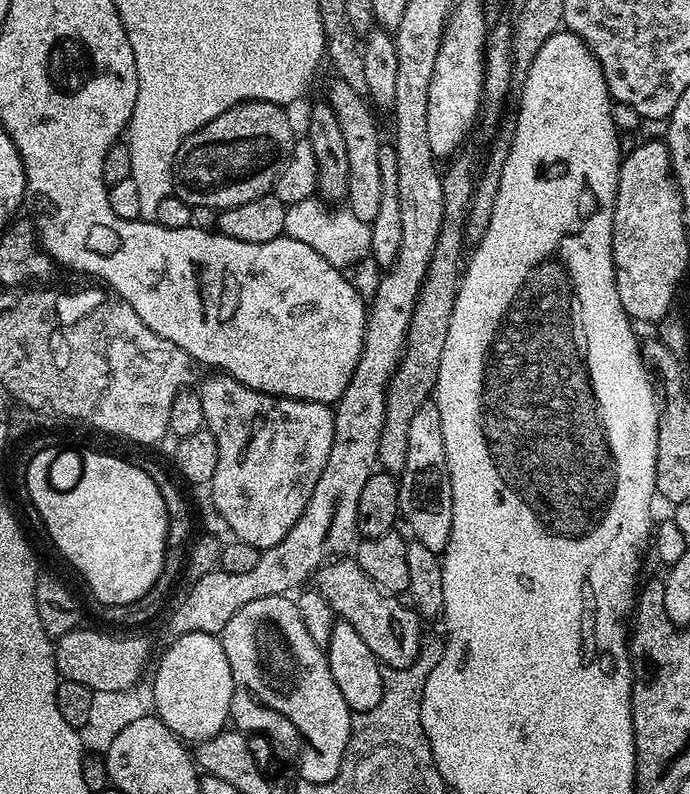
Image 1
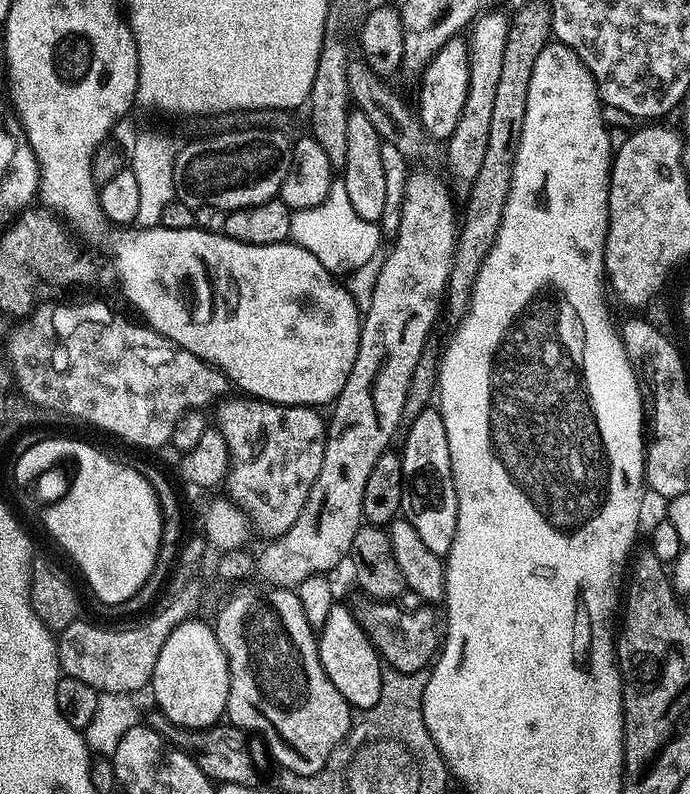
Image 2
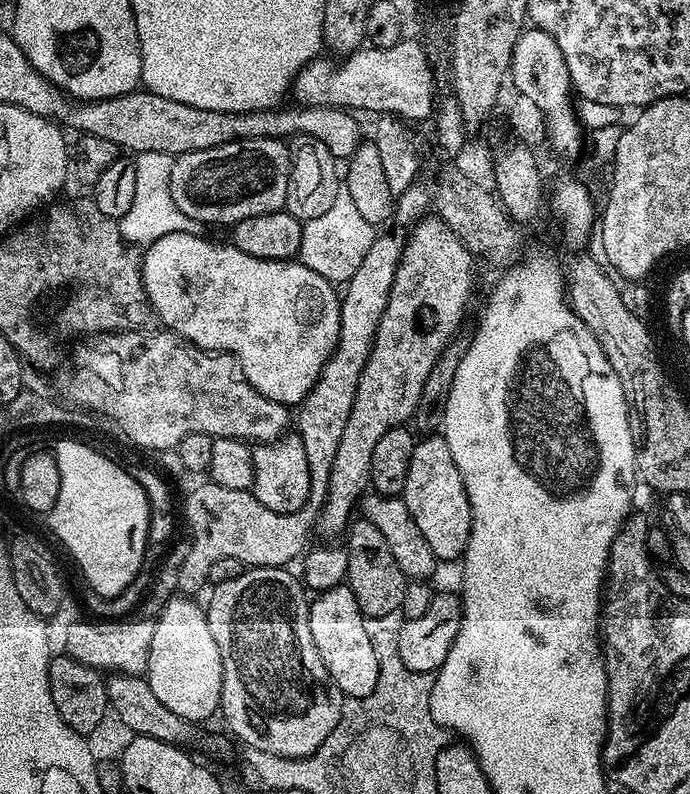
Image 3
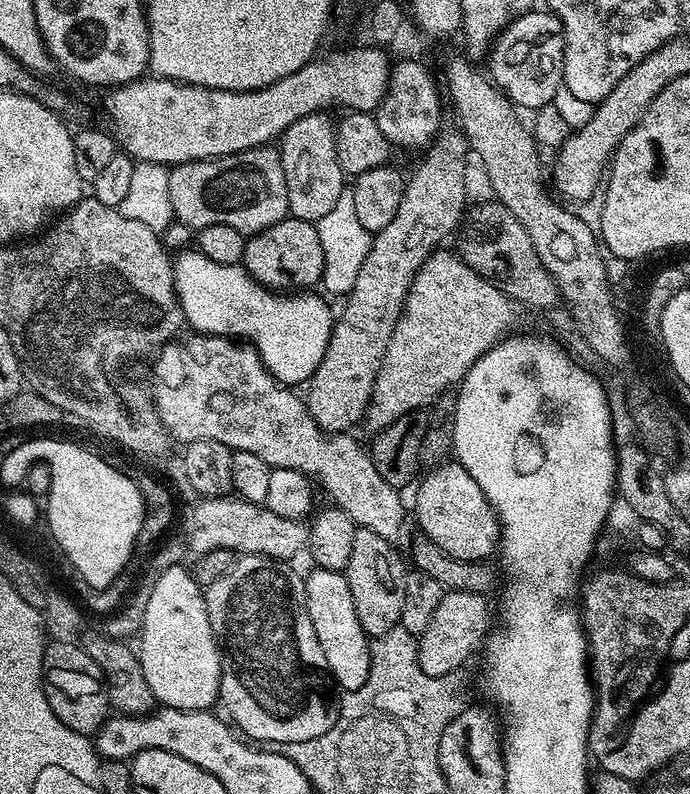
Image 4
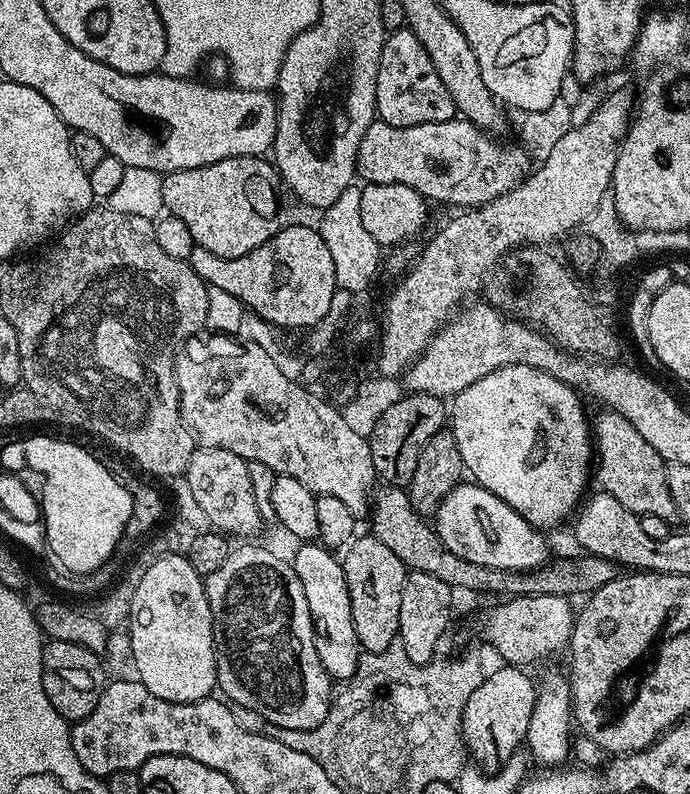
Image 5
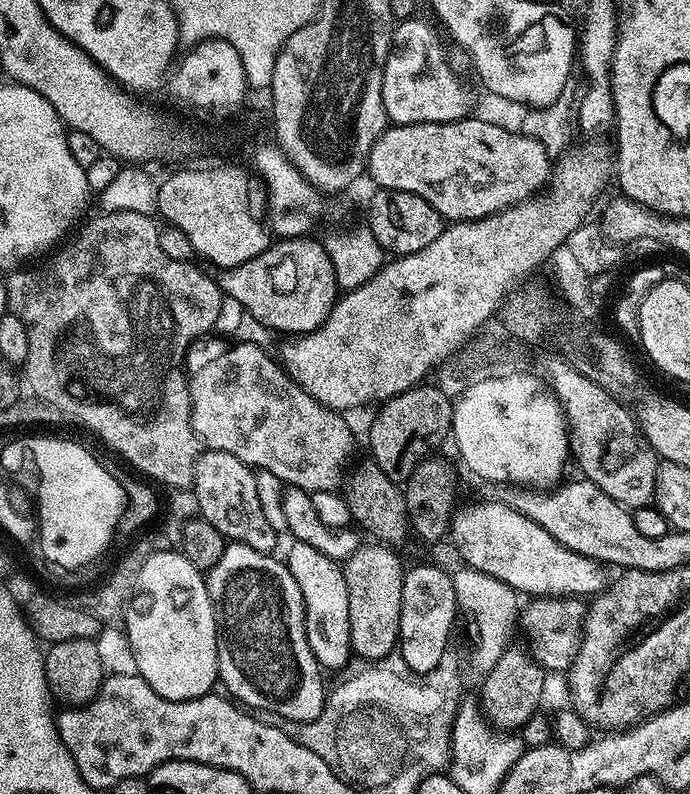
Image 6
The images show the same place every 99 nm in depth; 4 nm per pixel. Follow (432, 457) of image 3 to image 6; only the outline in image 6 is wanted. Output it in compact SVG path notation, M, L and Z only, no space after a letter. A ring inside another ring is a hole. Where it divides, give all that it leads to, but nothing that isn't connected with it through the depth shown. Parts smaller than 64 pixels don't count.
M511 503L508 504L486 504L484 506L472 506L470 508L461 507L459 511L452 517L452 526L450 529L450 540L456 543L456 552L461 556L463 563L467 567L478 570L482 574L490 574L490 578L498 578L498 582L506 582L506 586L510 586L515 592L519 592L528 598L539 598L542 596L575 596L577 598L595 598L600 593L612 584L614 580L613 574L610 571L609 565L604 564L601 560L595 560L590 558L586 554L578 554L574 550L570 550L566 546L562 546L562 542L558 542L558 538L554 538L546 530L542 530L542 526L538 526L538 522L534 522L530 518L526 518L520 513L519 508L513 506Z

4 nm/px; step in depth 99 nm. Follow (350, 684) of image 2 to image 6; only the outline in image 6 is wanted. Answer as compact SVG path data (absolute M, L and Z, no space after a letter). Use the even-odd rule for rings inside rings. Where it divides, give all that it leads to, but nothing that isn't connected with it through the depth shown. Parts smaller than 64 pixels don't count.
M292 542L289 545L286 563L290 574L294 574L294 582L298 582L302 590L304 629L310 650L321 669L347 669L354 653L350 642L350 598L346 594L344 569L337 561L322 554L322 550L306 546L306 542Z

